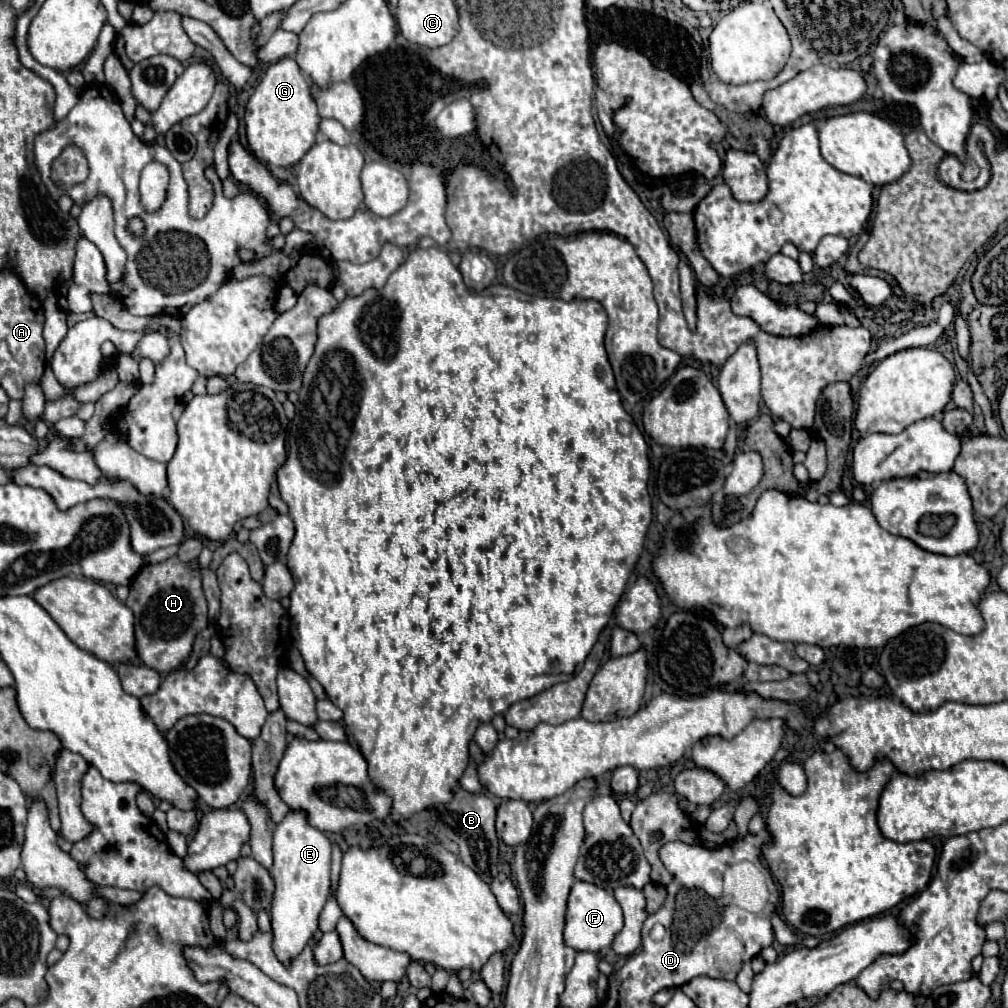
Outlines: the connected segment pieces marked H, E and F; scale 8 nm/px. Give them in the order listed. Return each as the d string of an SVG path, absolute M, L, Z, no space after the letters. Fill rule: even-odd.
M176 555L156 565L144 565L132 579L130 595L124 603L136 617L136 657L142 665L160 673L178 669L188 659L196 633L208 625L208 605L202 591L200 567L196 561L180 561Z
M290 811L276 825L274 867L270 871L276 889L270 905L270 923L274 935L272 947L284 965L290 965L318 931L318 917L330 895L330 855L332 845L328 837L320 829L308 825L304 813Z
M576 881L572 885L570 897L568 897L568 913L566 913L566 927L564 927L564 943L576 951L592 951L600 953L612 945L616 935L622 931L624 917L618 901L606 893L604 889L598 889L596 885Z

